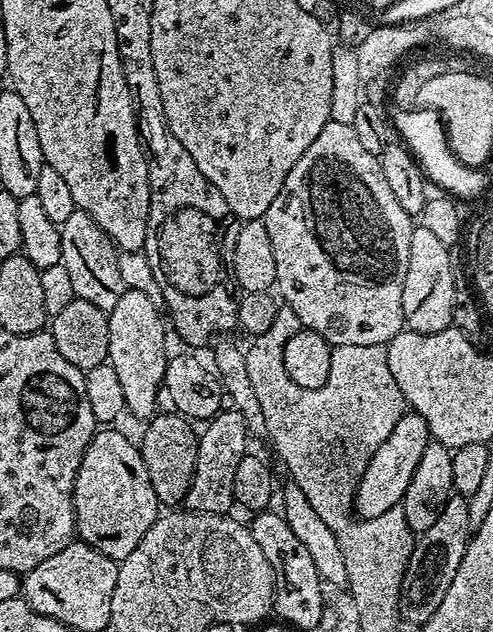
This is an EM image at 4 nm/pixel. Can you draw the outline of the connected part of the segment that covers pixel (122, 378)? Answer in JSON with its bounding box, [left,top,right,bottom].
[107,289,169,421]

